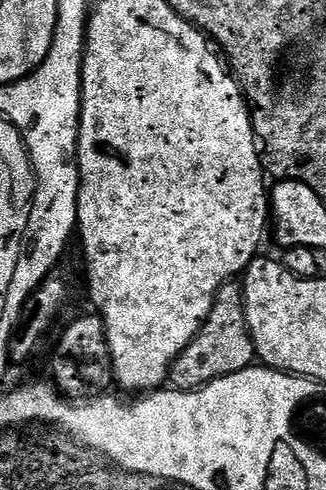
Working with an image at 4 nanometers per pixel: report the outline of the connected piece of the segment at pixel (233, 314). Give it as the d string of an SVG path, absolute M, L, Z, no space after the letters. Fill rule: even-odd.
M228 282L219 288L201 330L187 349L171 363L169 384L177 392L194 392L197 388L212 384L217 378L225 378L252 367L256 360L253 338L249 334L243 309L243 289L238 283Z

